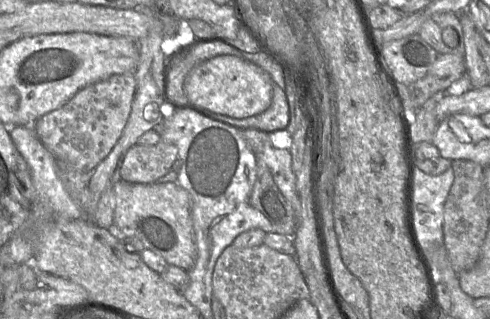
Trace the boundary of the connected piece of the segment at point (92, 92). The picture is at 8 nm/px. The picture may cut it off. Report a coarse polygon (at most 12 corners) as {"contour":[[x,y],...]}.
{"contour":[[135,71],[35,122],[55,157],[91,174],[120,139]]}

